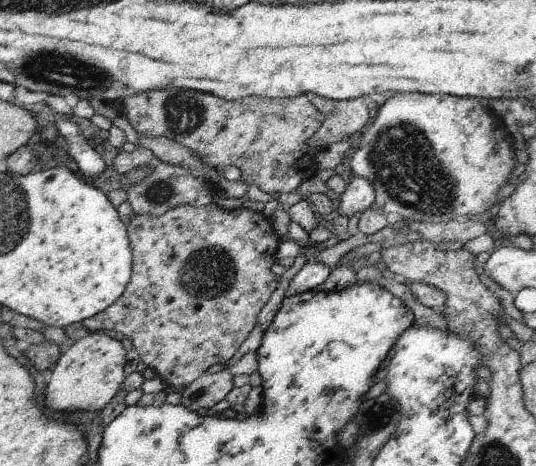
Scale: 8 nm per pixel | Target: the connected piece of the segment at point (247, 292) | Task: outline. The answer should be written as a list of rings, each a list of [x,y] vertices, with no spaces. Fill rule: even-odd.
[[[213,202],[200,207],[186,204],[177,205],[158,215],[131,214],[130,222],[126,224],[133,255],[132,275],[129,279],[129,284],[121,293],[121,296],[108,309],[101,312],[99,326],[95,324],[95,328],[89,328],[89,330],[91,332],[100,330],[103,330],[103,332],[115,332],[117,330],[123,336],[131,338],[132,345],[135,346],[135,350],[140,354],[140,360],[145,363],[145,366],[151,368],[156,375],[160,376],[169,387],[185,386],[199,378],[211,366],[229,362],[235,356],[235,352],[239,350],[239,346],[247,340],[251,330],[257,326],[257,318],[259,318],[261,308],[267,304],[279,283],[279,275],[271,272],[271,266],[278,260],[275,254],[279,240],[275,229],[273,229],[274,222],[273,217],[270,218],[264,215],[263,212],[249,210],[249,207],[227,210]]]

